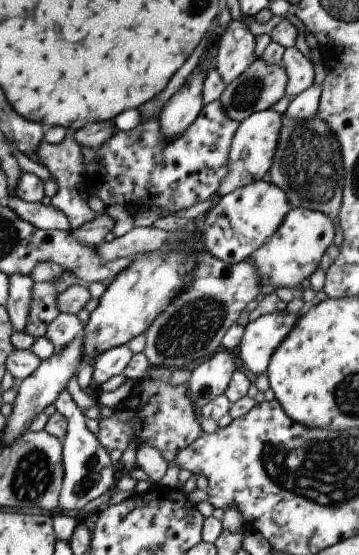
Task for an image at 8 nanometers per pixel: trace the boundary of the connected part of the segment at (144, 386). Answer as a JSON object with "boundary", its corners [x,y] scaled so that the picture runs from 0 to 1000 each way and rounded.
{"boundary":[[[418,659],[398,677],[373,685],[370,695],[340,724],[315,733],[304,751],[273,760],[267,791],[295,811],[315,849],[329,849],[334,820],[357,798],[373,796],[379,809],[398,802],[426,802],[468,840],[504,809],[554,787],[549,739],[518,710],[515,692],[474,694],[465,688],[476,667]]]}

